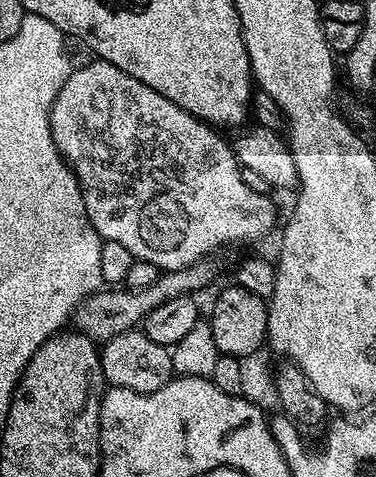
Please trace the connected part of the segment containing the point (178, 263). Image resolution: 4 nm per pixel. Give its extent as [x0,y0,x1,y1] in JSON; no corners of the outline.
[49,61,275,271]

